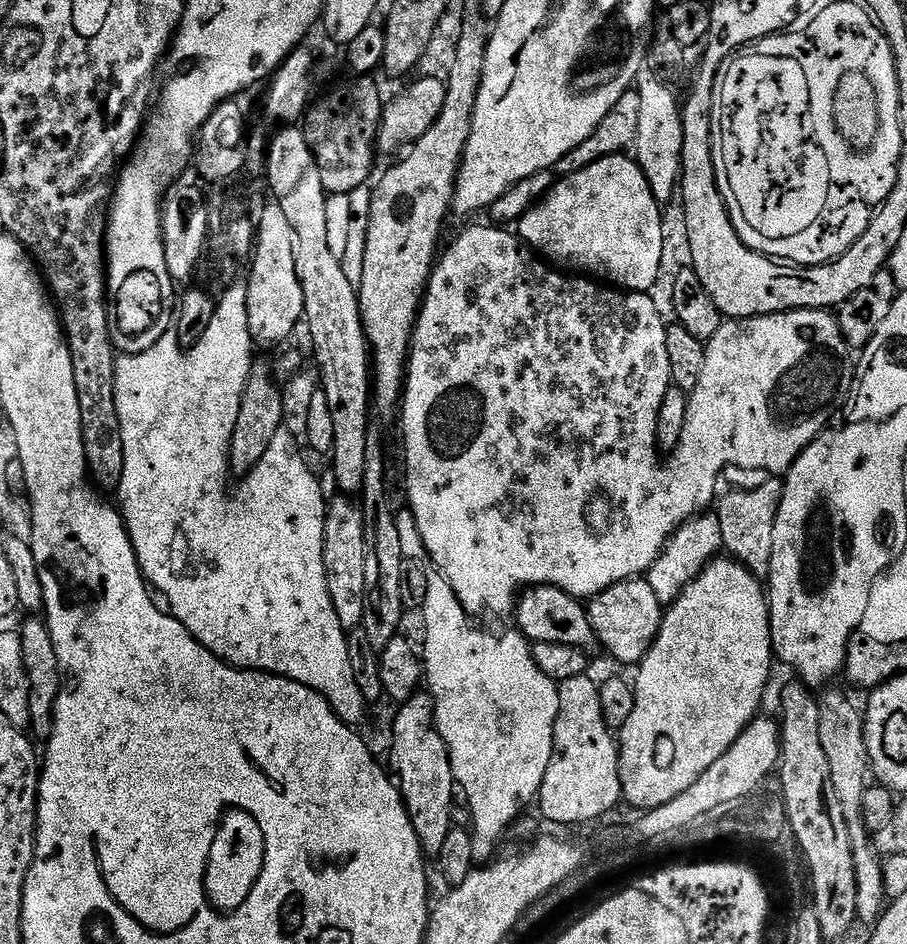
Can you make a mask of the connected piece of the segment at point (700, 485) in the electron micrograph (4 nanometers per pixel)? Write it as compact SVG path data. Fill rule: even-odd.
M468 228L445 252L443 249L442 255L435 261L432 275L428 278L428 286L422 296L422 303L416 318L416 326L412 329L412 347L408 354L408 371L402 393L402 412L404 408L404 464L408 467L408 500L412 503L410 505L410 511L420 531L420 544L422 548L428 551L429 558L436 563L436 568L440 571L437 573L456 591L458 602L468 611L469 616L473 618L479 618L479 616L504 616L507 612L509 615L515 609L521 591L526 588L534 588L538 584L549 584L577 598L591 598L618 582L643 577L648 569L652 567L652 563L660 557L660 551L664 549L665 544L672 537L673 532L685 520L691 520L693 516L703 513L707 509L704 507L708 503L711 505L717 499L716 479L719 478L720 471L727 464L737 464L740 468L757 468L760 472L787 473L788 468L796 460L802 449L815 436L819 436L821 432L829 427L828 419L832 416L832 403L839 398L840 391L844 388L844 379L847 376L849 379L850 376L850 364L848 368L850 349L840 329L840 321L831 311L821 310L819 308L793 308L791 312L775 312L769 316L751 316L745 320L725 319L721 323L720 329L712 335L712 339L707 341L704 350L705 361L710 362L711 367L712 364L716 367L716 384L702 382L691 392L690 423L687 425L684 435L681 436L679 445L674 453L675 459L678 458L684 461L681 462L680 468L672 468L667 472L656 461L656 452L658 453L656 419L658 418L658 410L662 406L662 398L666 398L670 387L668 355L666 354L666 320L660 317L660 312L656 309L655 302L651 300L653 297L646 292L629 292L615 286L605 286L595 279L585 278L580 274L565 274L563 271L557 270L555 267L545 263L537 253L525 247L513 233L512 236L508 232L503 232L500 228Z

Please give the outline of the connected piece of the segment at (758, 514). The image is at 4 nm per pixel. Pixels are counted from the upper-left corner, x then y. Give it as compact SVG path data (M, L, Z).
M764 484L761 488L752 488L749 492L728 492L719 497L714 515L720 521L724 548L733 560L739 560L745 568L757 578L767 577L772 553L774 536L774 518L780 505L780 493L774 487Z

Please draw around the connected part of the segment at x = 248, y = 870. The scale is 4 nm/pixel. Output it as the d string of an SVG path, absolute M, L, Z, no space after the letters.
M230 804L228 808L228 820L218 826L220 834L214 834L216 841L210 842L206 858L210 858L210 876L208 876L208 890L204 896L210 896L210 904L214 906L214 912L222 914L240 905L250 890L254 890L255 883L260 877L260 864L252 856L247 856L248 844L252 844L259 838L263 843L267 839L267 833L254 831L254 821L251 817L251 809L246 809L238 804Z

